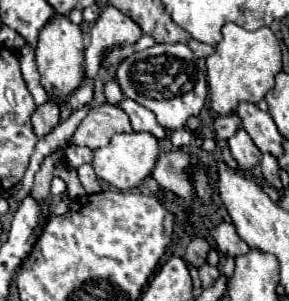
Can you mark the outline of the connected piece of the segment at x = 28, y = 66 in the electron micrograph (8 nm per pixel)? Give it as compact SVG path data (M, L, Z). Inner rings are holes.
M25 44L19 50L19 54L21 54L21 74L23 74L23 80L29 86L29 92L33 94L35 104L41 106L43 102L49 100L49 96L47 96L45 88L41 86L41 78L39 78L37 64L35 64L35 48L31 44Z

